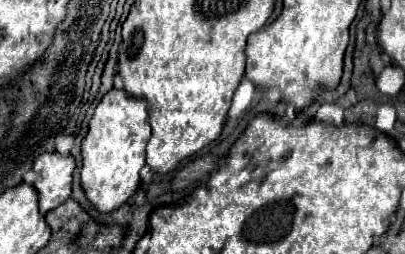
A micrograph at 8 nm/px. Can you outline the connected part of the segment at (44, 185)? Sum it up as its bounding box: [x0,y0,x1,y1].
[32,152,76,214]

